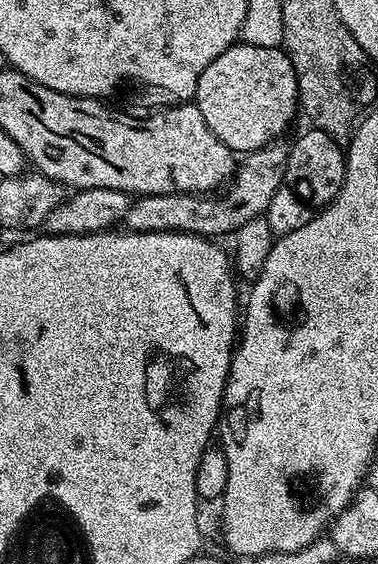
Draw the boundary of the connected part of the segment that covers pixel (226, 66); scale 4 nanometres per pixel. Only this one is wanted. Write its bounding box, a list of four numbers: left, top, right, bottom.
[195,41,300,153]

